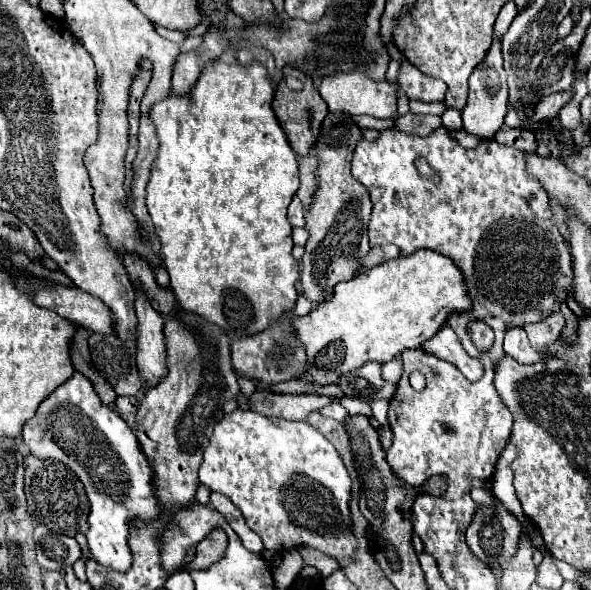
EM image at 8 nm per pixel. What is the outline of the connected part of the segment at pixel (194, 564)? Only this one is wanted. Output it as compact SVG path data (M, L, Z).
M214 529L206 539L196 545L196 559L188 563L188 571L204 571L212 563L220 561L226 551L226 535L222 529Z

